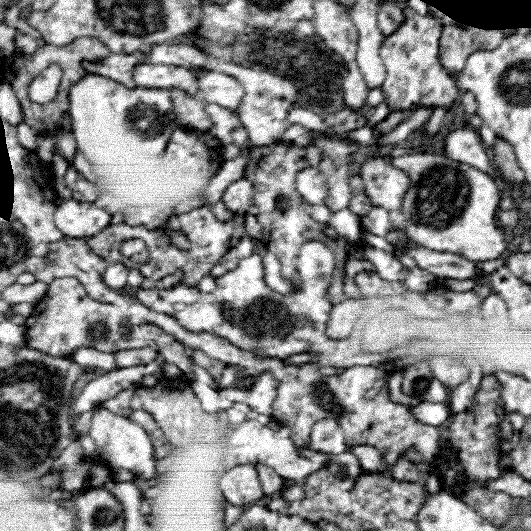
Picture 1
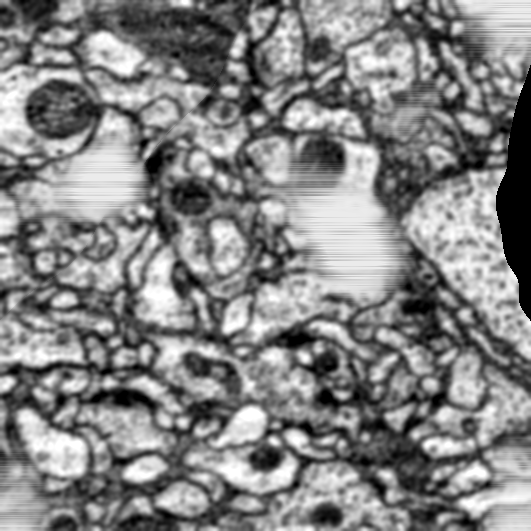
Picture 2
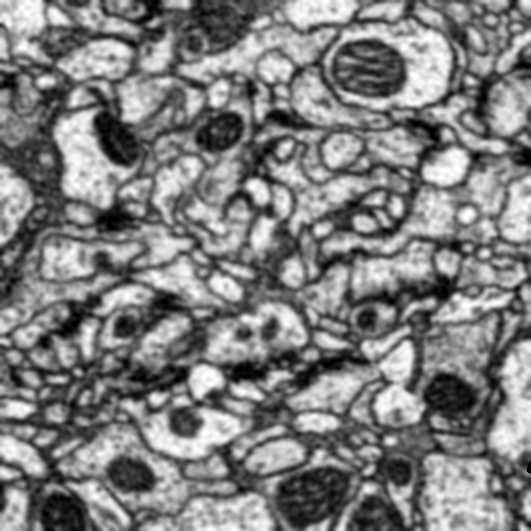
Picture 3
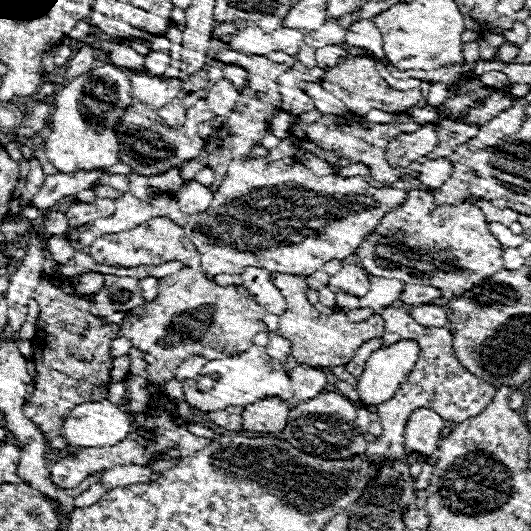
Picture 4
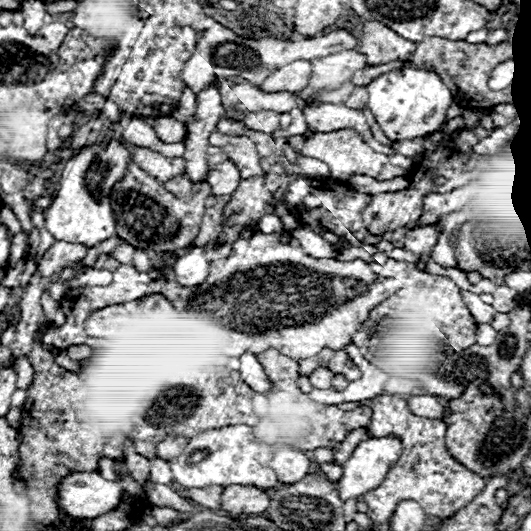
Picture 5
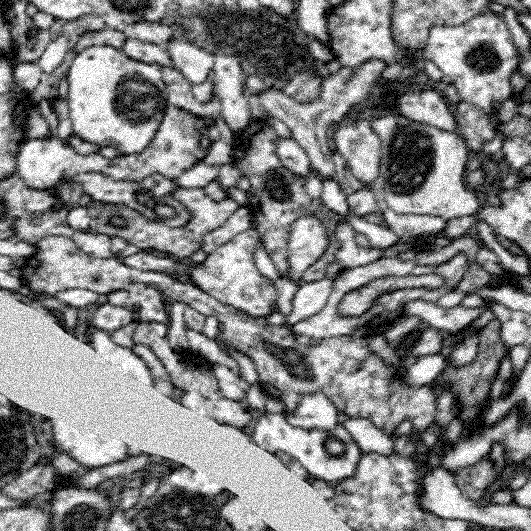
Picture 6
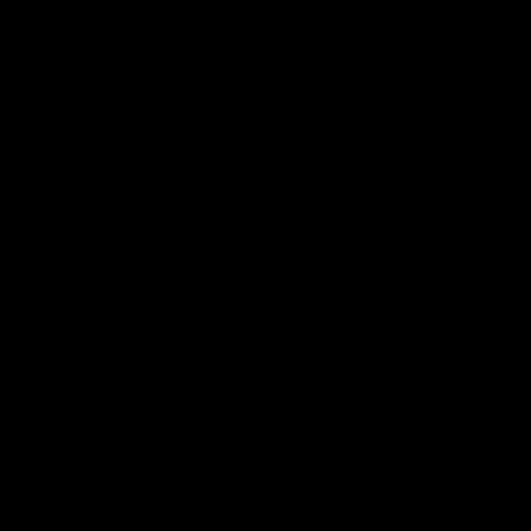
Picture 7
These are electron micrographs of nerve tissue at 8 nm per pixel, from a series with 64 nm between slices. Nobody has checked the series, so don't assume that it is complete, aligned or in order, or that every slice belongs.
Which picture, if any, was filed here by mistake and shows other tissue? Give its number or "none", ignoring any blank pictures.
none

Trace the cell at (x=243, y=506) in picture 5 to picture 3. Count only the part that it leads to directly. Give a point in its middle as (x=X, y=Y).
(x=275, y=456)

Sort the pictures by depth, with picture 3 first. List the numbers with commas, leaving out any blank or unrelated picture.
3, 2, 6, 1, 4, 5

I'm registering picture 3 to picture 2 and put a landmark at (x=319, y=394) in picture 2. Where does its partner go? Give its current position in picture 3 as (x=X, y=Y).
(x=131, y=360)

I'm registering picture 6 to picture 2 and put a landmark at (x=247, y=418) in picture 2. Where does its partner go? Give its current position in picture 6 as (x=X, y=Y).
(x=313, y=403)

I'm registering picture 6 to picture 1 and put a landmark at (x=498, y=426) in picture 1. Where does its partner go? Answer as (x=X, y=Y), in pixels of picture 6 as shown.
(x=501, y=366)

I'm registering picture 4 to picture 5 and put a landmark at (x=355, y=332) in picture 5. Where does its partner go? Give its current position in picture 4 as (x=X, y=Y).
(x=359, y=247)

